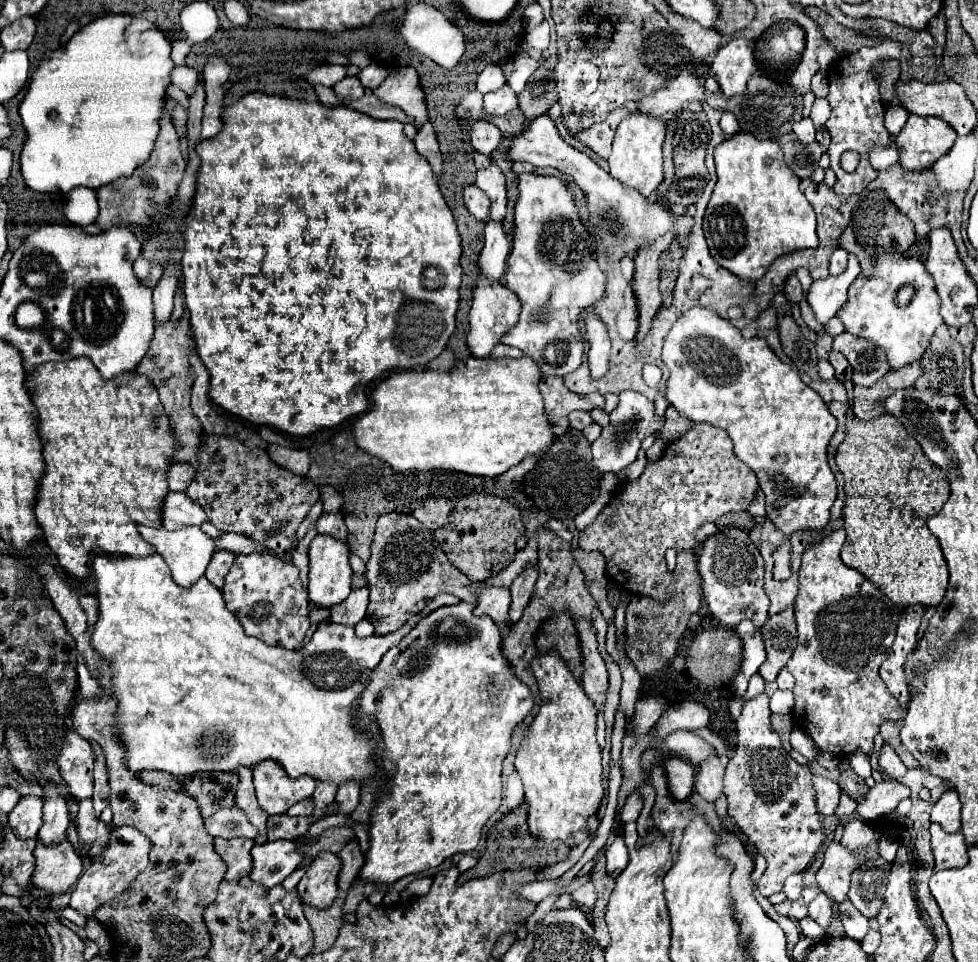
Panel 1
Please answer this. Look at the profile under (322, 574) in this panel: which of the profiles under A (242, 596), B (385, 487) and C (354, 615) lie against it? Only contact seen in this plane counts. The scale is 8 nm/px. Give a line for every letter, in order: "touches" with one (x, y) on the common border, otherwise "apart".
A: touches (307, 596)
B: touches (348, 546)
C: touches (342, 601)

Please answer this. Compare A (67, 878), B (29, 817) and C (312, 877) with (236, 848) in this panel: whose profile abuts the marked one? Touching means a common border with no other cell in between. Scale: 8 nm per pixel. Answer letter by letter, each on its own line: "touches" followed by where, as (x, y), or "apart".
A: apart
B: apart
C: apart

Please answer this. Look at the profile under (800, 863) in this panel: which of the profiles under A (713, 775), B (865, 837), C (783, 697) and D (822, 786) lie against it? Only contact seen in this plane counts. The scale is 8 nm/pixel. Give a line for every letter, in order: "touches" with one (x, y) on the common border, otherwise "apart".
A: touches (722, 780)
B: apart
C: touches (768, 706)
D: touches (815, 797)

